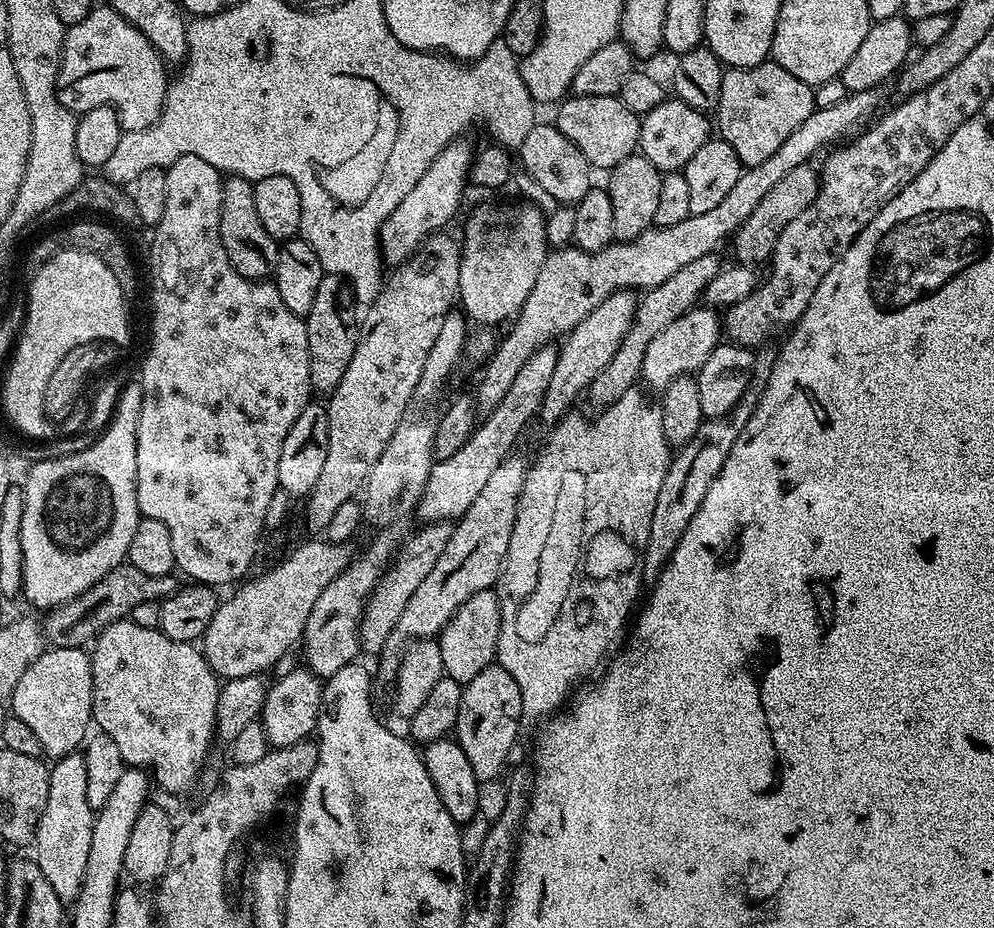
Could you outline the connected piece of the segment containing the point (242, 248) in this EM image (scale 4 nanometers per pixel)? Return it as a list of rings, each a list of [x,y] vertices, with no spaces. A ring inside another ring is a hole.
[[[228,176],[223,181],[222,202],[220,203],[220,237],[222,246],[226,246],[226,258],[230,258],[230,266],[242,274],[247,280],[267,281],[276,271],[276,254],[278,242],[266,234],[262,221],[258,218],[258,210],[254,206],[254,184],[251,180],[243,180],[241,176]]]

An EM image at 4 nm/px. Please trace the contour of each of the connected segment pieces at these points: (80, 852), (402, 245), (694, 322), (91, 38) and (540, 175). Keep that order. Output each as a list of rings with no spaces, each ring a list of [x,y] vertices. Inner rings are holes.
[[[79,751],[63,756],[51,765],[48,781],[50,790],[46,794],[46,810],[42,810],[42,818],[38,822],[34,849],[34,863],[46,874],[46,882],[50,882],[54,894],[58,894],[61,902],[75,901],[80,895],[82,878],[86,874],[86,861],[90,858],[90,838],[94,838],[94,809],[86,798],[86,762]]]
[[[467,139],[452,141],[430,162],[426,174],[418,178],[418,183],[410,189],[406,198],[394,206],[390,218],[380,227],[380,254],[385,265],[399,266],[405,264],[420,245],[430,236],[447,229],[448,223],[456,216],[460,208],[460,199],[464,196],[464,187],[469,187],[469,172],[474,157],[474,148],[467,144]]]
[[[697,306],[690,309],[682,318],[674,318],[658,338],[653,338],[646,350],[640,375],[643,383],[648,383],[655,390],[662,390],[679,376],[691,376],[699,372],[702,362],[710,358],[716,345],[722,340],[722,316],[711,306]]]
[[[107,6],[93,7],[82,22],[71,25],[64,34],[64,53],[60,56],[60,73],[56,83],[58,102],[79,114],[107,104],[116,110],[124,132],[141,132],[155,124],[164,109],[164,96],[170,83],[169,69],[152,43],[126,18]]]
[[[537,122],[522,138],[522,146],[518,149],[518,164],[528,171],[528,176],[557,205],[577,205],[587,192],[594,188],[592,175],[594,169],[589,164],[586,154],[558,130],[555,123]],[[520,156],[520,160],[519,160]]]

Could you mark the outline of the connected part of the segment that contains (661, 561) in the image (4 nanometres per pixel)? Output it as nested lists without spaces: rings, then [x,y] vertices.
[[[761,347],[755,353],[752,381],[742,394],[742,398],[738,398],[738,402],[732,407],[731,413],[727,416],[705,419],[700,425],[698,434],[694,434],[690,442],[679,445],[669,459],[666,478],[662,478],[662,490],[658,490],[658,502],[654,502],[654,518],[650,518],[650,538],[646,542],[644,551],[645,585],[655,584],[660,571],[668,565],[668,559],[674,554],[682,534],[686,534],[686,526],[690,526],[690,518],[698,514],[698,506],[702,506],[702,498],[706,498],[706,490],[710,490],[710,482],[714,482],[718,470],[722,470],[722,462],[726,462],[730,454],[730,446],[738,442],[738,434],[742,434],[746,422],[758,406],[764,387],[768,385],[772,367],[776,365],[777,349],[768,347]]]

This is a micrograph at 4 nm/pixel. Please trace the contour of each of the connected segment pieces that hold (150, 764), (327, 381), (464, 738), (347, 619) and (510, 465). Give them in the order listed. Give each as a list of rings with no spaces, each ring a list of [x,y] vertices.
[[[125,618],[100,631],[90,655],[92,719],[95,727],[118,746],[125,765],[147,770],[151,779],[168,792],[184,792],[192,783],[195,785],[216,736],[216,711],[222,687],[212,667],[204,661],[203,651],[195,643],[171,640],[162,631],[143,628]]]
[[[325,273],[322,282],[318,282],[318,294],[314,294],[314,306],[310,306],[307,316],[303,317],[306,326],[306,342],[310,346],[310,382],[313,393],[331,394],[338,382],[342,382],[342,374],[346,374],[346,366],[350,366],[350,358],[356,349],[353,333],[348,333],[348,324],[340,313],[340,300],[336,295],[340,292],[341,277]]]
[[[492,663],[482,674],[474,674],[470,683],[463,685],[454,739],[462,746],[462,754],[466,754],[477,780],[487,782],[503,770],[516,744],[516,735],[522,729],[523,718],[522,690],[518,690],[518,682],[514,682],[499,664]]]
[[[380,536],[364,553],[357,555],[348,569],[322,594],[318,594],[318,602],[314,602],[314,610],[310,610],[310,618],[304,627],[302,649],[308,655],[306,667],[308,671],[321,678],[338,674],[342,666],[353,663],[357,659],[356,652],[360,646],[360,617],[364,615],[364,605],[371,596],[385,568],[388,567],[397,551],[398,542],[392,536]]]
[[[519,454],[506,457],[502,466],[498,466],[498,470],[494,470],[493,476],[487,480],[478,498],[474,498],[470,510],[455,521],[446,550],[439,555],[430,574],[419,583],[418,590],[410,595],[406,608],[384,644],[384,651],[379,653],[380,672],[388,682],[395,681],[400,658],[410,641],[439,637],[444,627],[456,617],[456,611],[462,602],[466,602],[466,598],[474,598],[474,594],[492,588],[499,581],[504,570],[504,559],[510,550],[514,518],[529,467],[529,461],[524,461]]]

